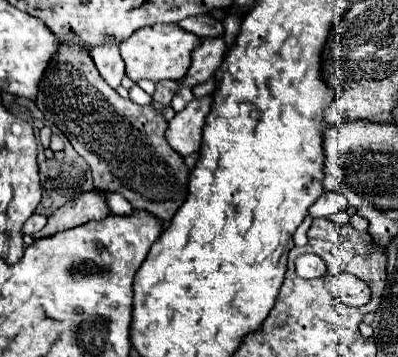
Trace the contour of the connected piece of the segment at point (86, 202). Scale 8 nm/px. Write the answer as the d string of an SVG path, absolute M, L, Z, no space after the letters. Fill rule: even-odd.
M101 190L83 192L79 198L67 202L59 210L55 210L47 220L47 226L41 232L33 234L33 238L39 240L45 236L53 236L57 232L87 224L89 220L103 220L109 214L111 214L111 210L107 208L107 198Z

